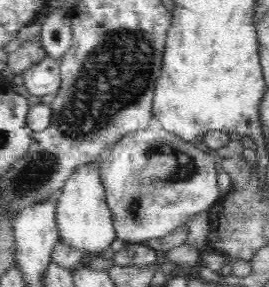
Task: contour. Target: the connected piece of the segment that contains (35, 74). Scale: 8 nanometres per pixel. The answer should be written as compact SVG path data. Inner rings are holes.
M46 56L27 69L22 76L29 94L38 97L57 94L62 83L59 68L59 60Z

